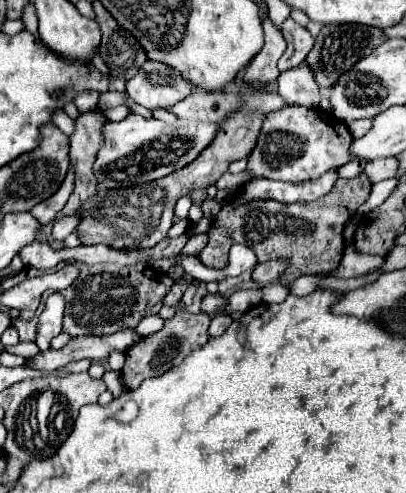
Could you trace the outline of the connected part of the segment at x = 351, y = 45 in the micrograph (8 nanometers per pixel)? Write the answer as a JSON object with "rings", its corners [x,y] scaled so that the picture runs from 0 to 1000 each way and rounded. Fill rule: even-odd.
{"rings":[[[847,47],[847,51],[798,51],[788,71],[778,75],[773,99],[759,112],[759,132],[773,140],[778,164],[788,168],[793,189],[813,185],[813,176],[833,164],[833,156],[857,144],[882,120],[911,112],[936,87],[951,83],[951,71],[941,59],[926,55],[901,55],[901,51],[872,51],[872,47]],[[892,91],[892,108],[887,108]]]}

